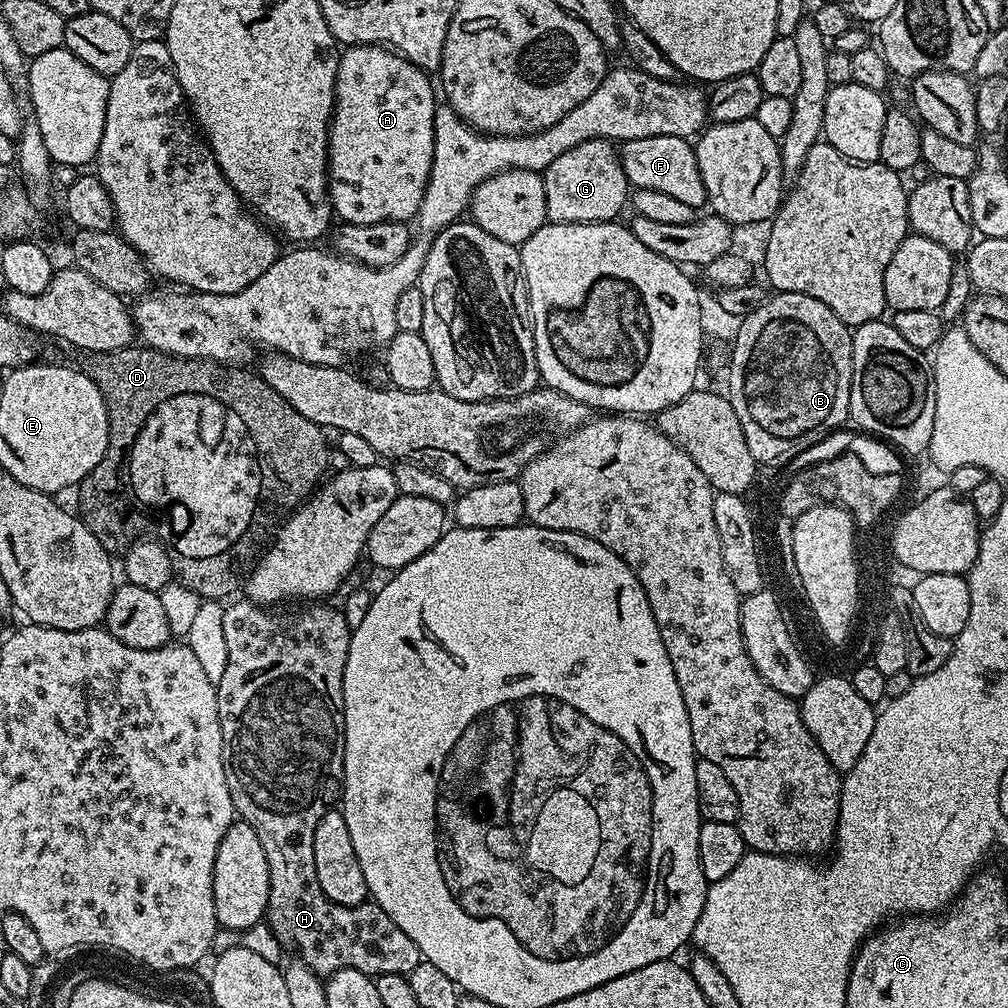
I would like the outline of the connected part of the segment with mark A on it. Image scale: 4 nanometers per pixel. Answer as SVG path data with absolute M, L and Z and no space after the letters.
M353 44L340 52L338 74L336 75L336 105L332 108L332 122L328 126L328 194L332 197L332 211L346 224L381 224L387 220L408 222L419 213L424 204L424 191L430 178L432 159L434 158L434 118L438 101L432 89L433 77L424 69L411 64L399 52L393 52L387 46L379 44Z

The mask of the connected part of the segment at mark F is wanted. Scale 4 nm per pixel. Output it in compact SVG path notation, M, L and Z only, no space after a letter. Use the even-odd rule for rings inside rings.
M685 137L638 138L627 141L621 148L624 149L619 149L618 152L620 164L633 189L662 190L662 194L670 194L670 198L678 198L678 202L686 202L686 206L697 210L707 205L708 195L702 174L698 170L696 150Z

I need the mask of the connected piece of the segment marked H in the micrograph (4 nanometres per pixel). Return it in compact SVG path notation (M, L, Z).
M241 598L237 604L228 604L222 618L222 630L226 634L226 654L228 665L226 674L222 674L222 682L216 685L218 698L218 722L222 726L222 754L224 755L224 769L226 782L230 786L230 798L236 807L236 815L245 820L258 834L258 842L262 842L262 850L266 850L266 862L270 870L270 894L268 895L268 910L266 922L272 927L274 934L285 946L293 944L295 955L310 966L322 978L343 968L353 968L370 977L377 977L381 972L408 973L418 966L422 959L418 946L398 930L398 922L386 914L374 902L365 902L354 906L342 906L338 902L330 902L326 894L322 894L322 886L318 886L318 874L314 870L314 830L318 830L318 822L326 811L324 796L339 797L344 782L344 667L350 650L350 638L353 629L349 628L343 611L339 607L331 608L328 602L312 602L301 612L274 612L271 607L252 603L247 598Z

